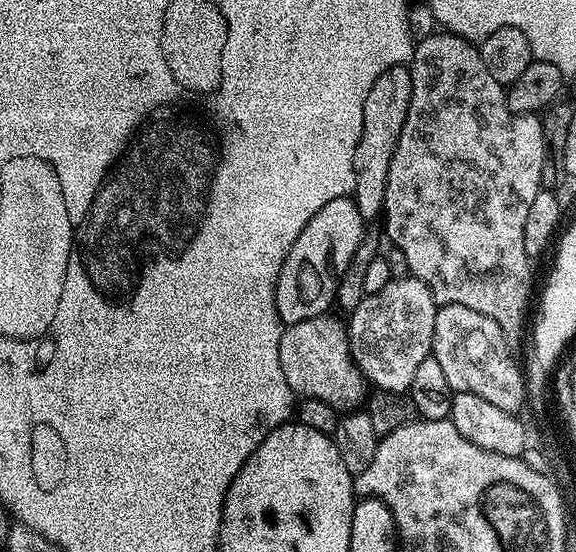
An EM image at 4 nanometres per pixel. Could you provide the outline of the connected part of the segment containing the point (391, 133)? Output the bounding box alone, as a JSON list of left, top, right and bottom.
[353,64,412,222]

